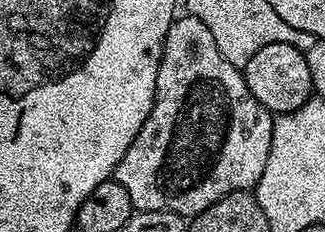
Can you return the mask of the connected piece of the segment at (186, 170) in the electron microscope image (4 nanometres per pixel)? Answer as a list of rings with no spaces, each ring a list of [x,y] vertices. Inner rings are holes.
[[[189,16],[175,17],[162,45],[150,115],[128,152],[118,161],[116,181],[128,192],[128,200],[132,200],[135,211],[167,210],[183,216],[199,214],[208,204],[216,204],[216,200],[228,196],[228,192],[253,191],[257,187],[264,164],[268,164],[274,119],[275,115],[248,92],[243,71],[220,56],[207,26]]]

